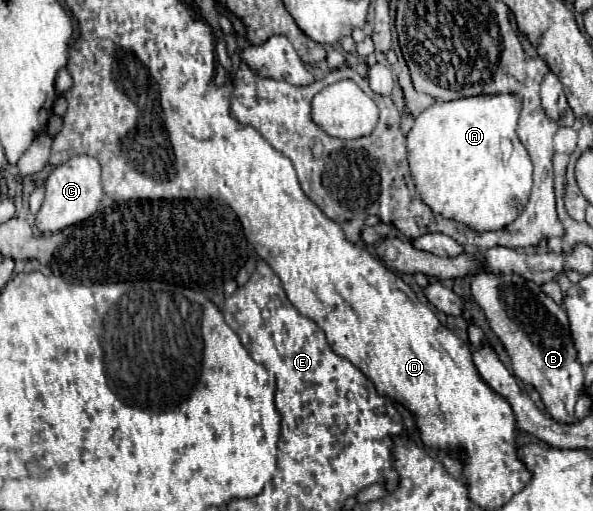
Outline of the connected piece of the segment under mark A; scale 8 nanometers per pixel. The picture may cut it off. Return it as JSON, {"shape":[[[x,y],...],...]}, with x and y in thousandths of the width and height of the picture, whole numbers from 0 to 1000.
{"shape":[[[841,182],[737,198],[700,233],[700,245],[686,264],[686,311],[703,378],[730,417],[784,436],[801,452],[835,452],[868,432],[868,425],[885,409],[899,358],[899,323],[872,264],[875,225],[879,194],[865,182]]]}

